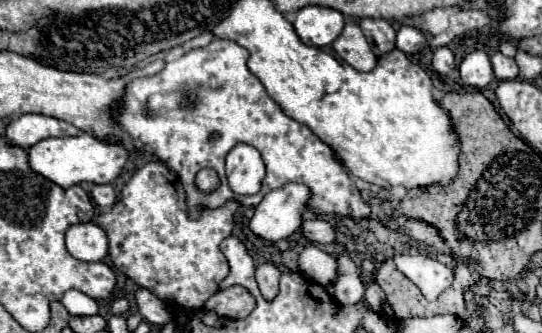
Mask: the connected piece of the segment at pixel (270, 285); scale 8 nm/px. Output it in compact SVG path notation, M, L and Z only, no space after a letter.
M262 264L256 268L256 282L258 288L262 292L262 296L270 302L276 298L278 294L278 280L280 280L280 272L274 264Z

